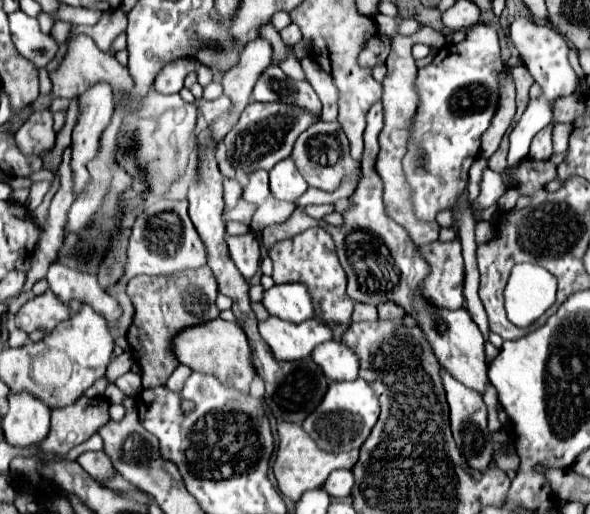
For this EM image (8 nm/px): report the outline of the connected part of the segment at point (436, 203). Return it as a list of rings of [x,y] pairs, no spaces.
[[[475,24],[467,30],[467,38],[459,44],[445,44],[439,48],[433,62],[419,70],[417,76],[417,92],[421,96],[421,106],[415,118],[415,128],[409,140],[407,154],[403,158],[403,168],[407,180],[413,188],[413,210],[419,220],[431,222],[435,220],[439,210],[453,208],[457,196],[467,188],[469,168],[475,162],[481,136],[491,126],[491,120],[499,108],[499,94],[501,94],[501,74],[505,72],[505,64],[501,60],[501,46],[499,46],[499,32],[495,26],[489,24]]]

